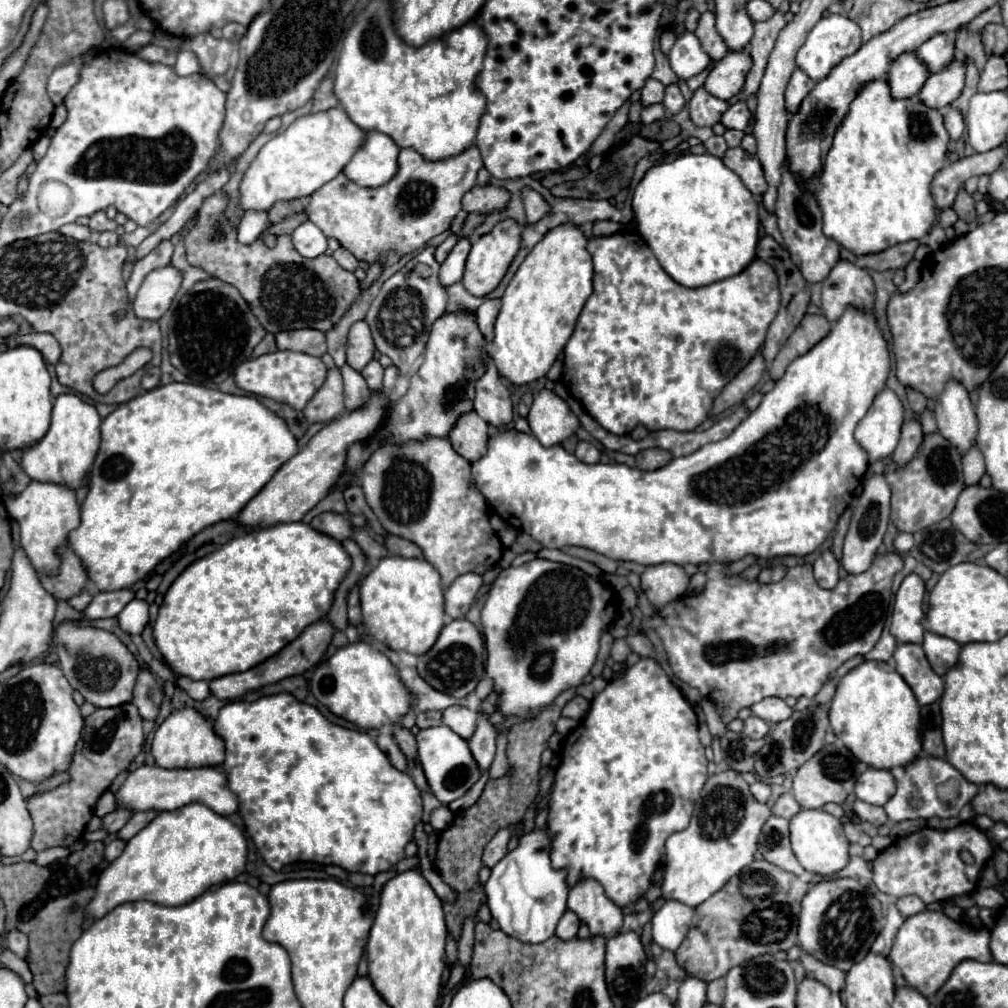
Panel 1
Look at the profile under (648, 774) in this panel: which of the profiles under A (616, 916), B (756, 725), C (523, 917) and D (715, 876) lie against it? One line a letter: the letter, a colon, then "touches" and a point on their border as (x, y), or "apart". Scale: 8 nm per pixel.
A: touches (602, 887)
B: apart
C: touches (550, 850)
D: touches (688, 822)

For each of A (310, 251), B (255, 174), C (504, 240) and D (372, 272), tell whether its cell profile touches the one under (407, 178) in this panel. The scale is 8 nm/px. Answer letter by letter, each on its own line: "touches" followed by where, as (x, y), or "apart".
A: touches (318, 227)
B: touches (324, 184)
C: apart
D: touches (378, 260)

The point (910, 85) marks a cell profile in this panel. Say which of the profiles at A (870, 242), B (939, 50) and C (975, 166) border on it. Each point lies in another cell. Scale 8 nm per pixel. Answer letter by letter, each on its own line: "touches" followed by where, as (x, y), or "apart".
A: touches (893, 95)
B: touches (922, 61)
C: apart

